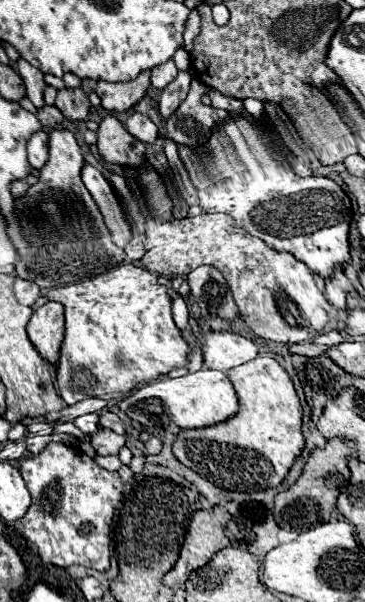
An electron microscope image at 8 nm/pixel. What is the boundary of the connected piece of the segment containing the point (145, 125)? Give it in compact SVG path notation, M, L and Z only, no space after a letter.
M133 112L127 118L125 128L129 134L133 134L137 140L141 140L145 144L153 144L157 138L157 126L145 114L139 114L139 112Z

